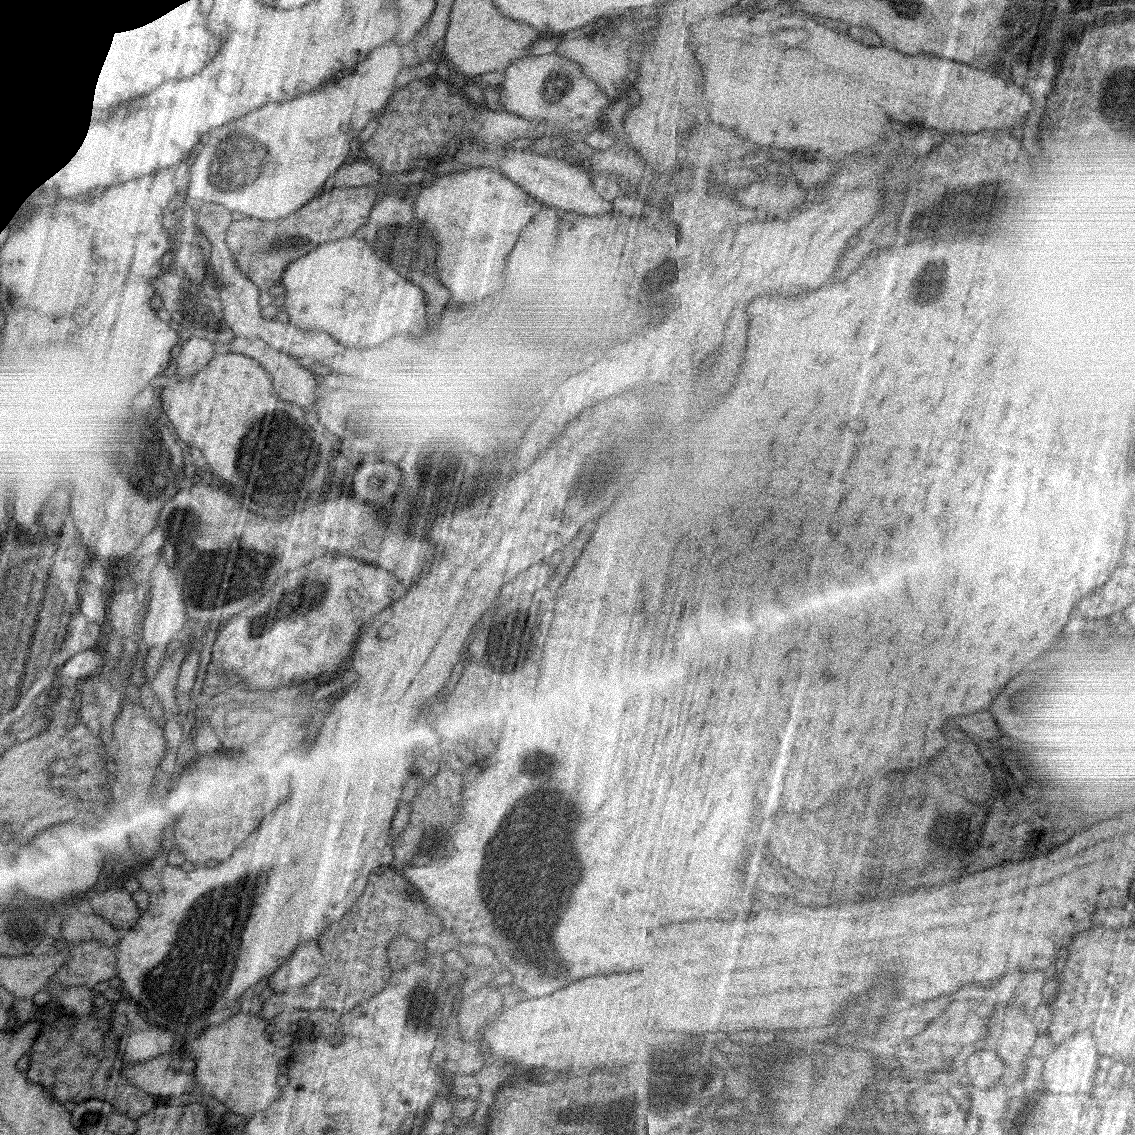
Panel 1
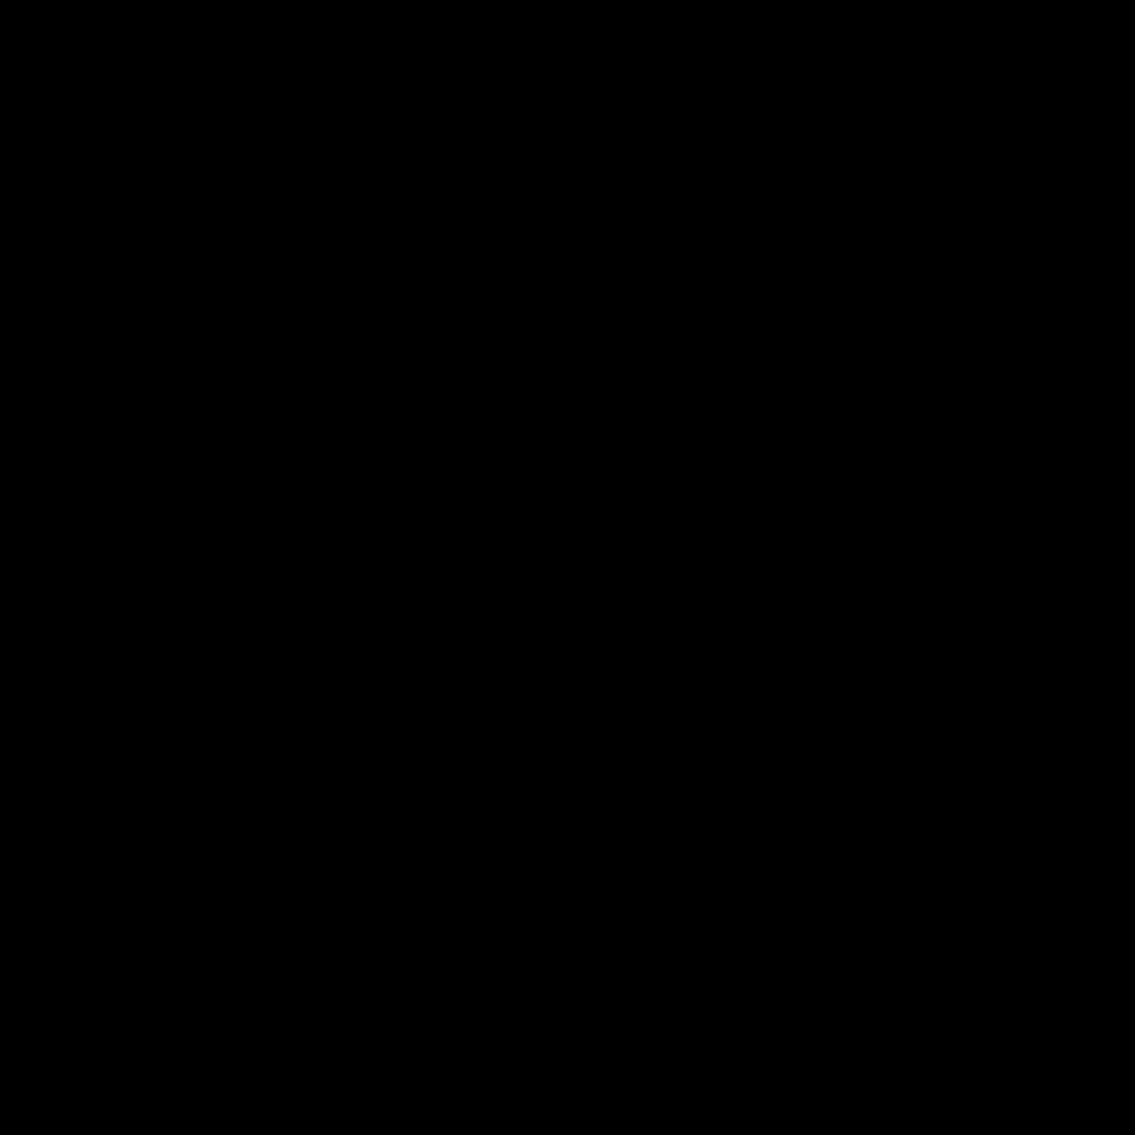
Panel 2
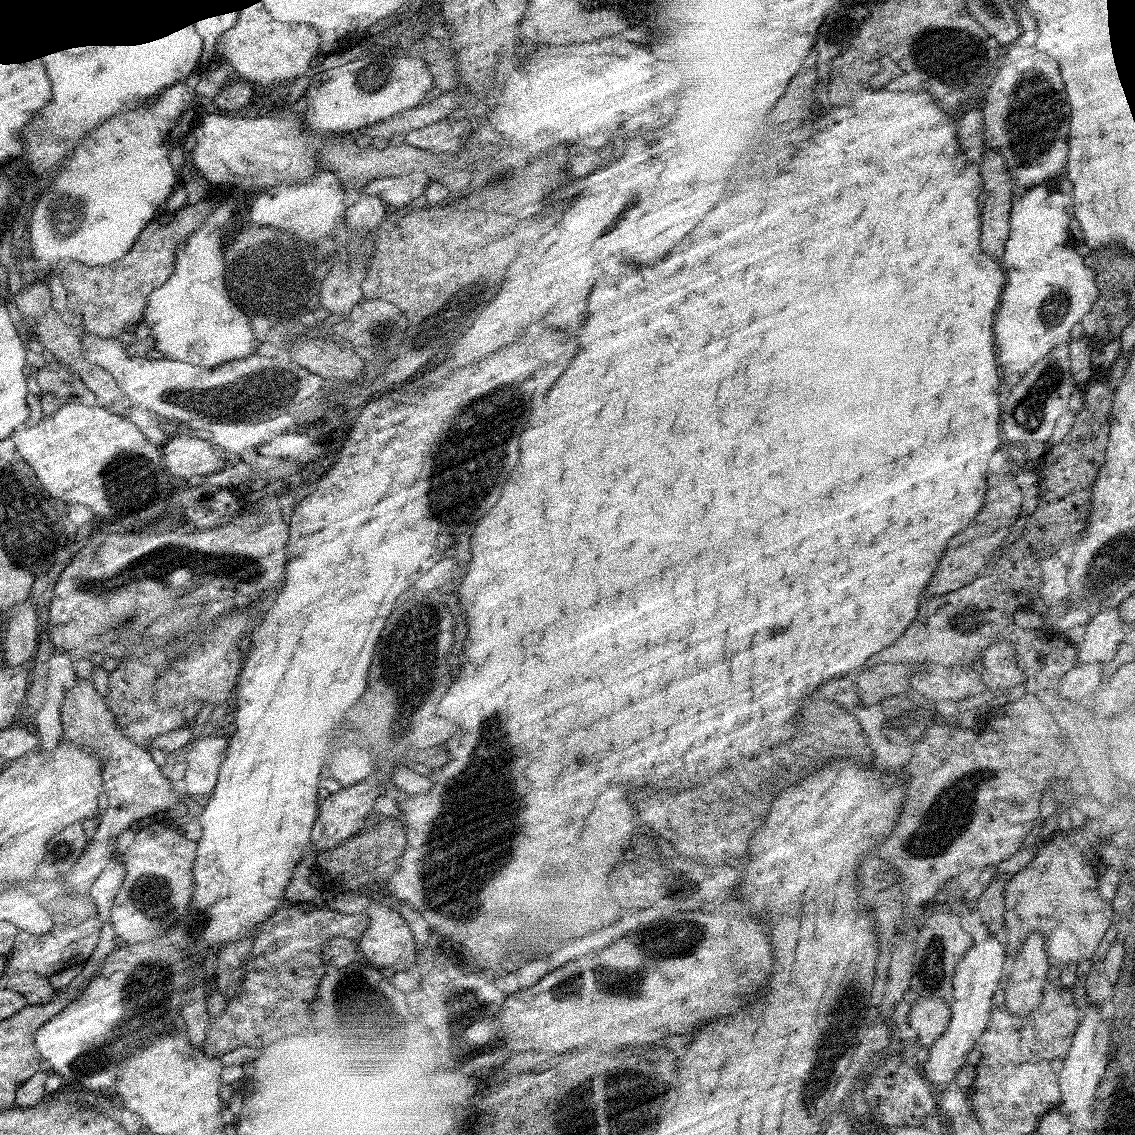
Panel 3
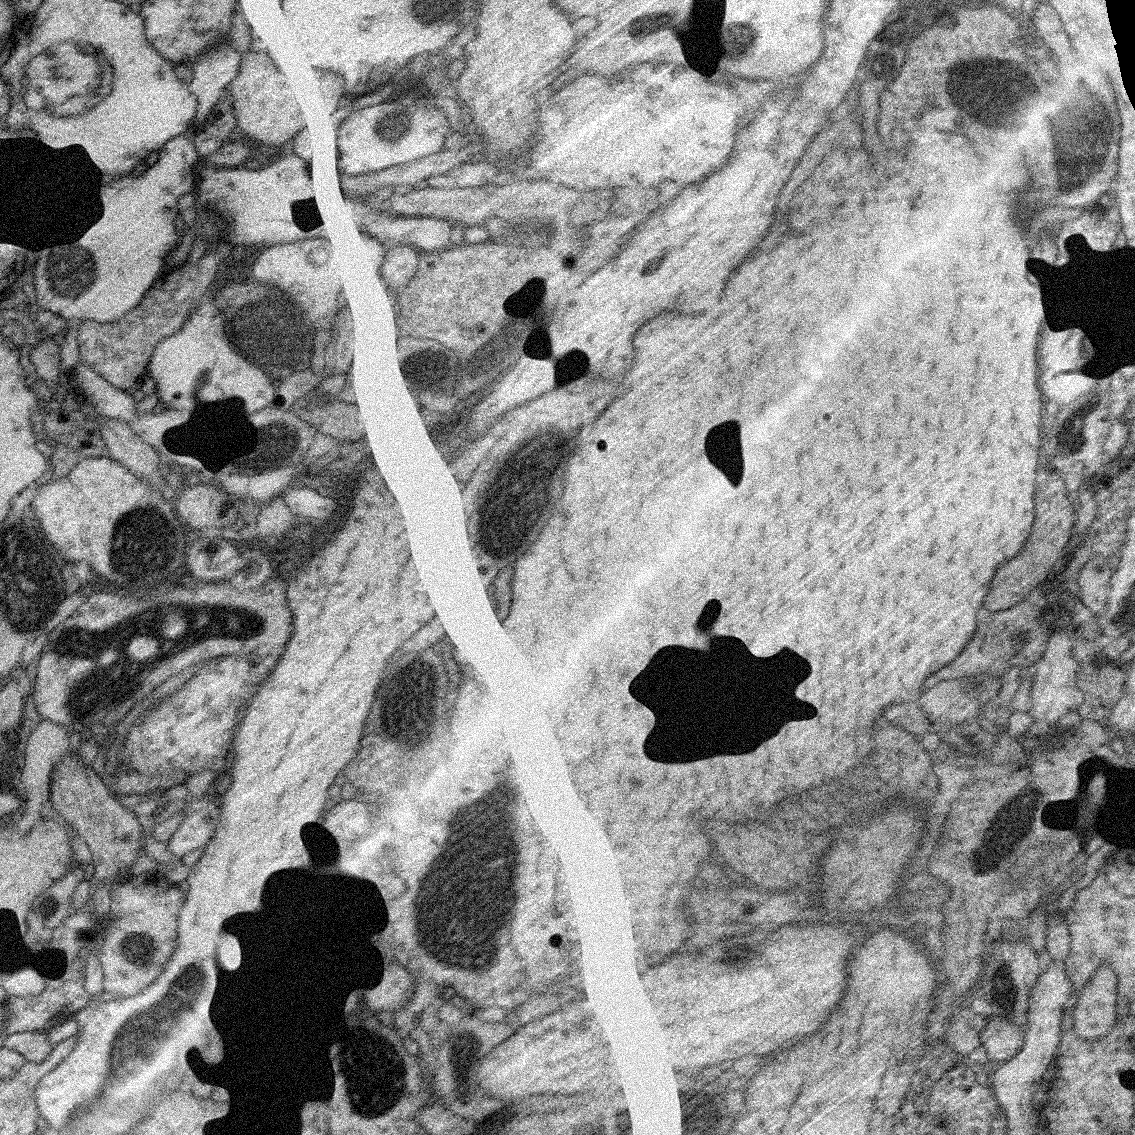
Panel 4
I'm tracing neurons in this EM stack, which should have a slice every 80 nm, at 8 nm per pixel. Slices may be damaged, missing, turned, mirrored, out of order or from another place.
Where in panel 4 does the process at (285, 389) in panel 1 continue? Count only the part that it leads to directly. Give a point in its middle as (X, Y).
(121, 444)

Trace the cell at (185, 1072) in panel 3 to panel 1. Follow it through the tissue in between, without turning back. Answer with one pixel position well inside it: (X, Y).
(235, 1063)

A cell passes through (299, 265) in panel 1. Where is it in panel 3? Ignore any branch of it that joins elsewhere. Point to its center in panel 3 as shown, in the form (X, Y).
(193, 308)

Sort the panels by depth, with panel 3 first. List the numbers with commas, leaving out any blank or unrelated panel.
3, 4, 1

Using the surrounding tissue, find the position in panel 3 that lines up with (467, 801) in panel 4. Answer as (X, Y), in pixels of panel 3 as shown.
(456, 766)

